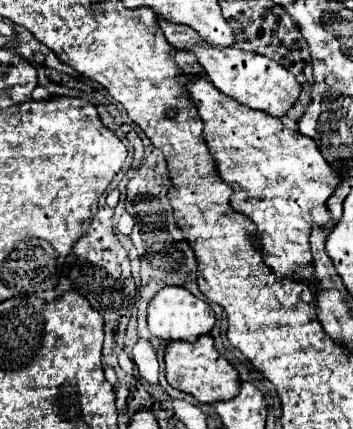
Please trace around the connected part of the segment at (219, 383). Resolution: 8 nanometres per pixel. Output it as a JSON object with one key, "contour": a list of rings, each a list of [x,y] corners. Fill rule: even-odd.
{"contour":[[[209,333],[201,335],[195,343],[169,341],[165,349],[165,375],[171,387],[193,395],[199,403],[227,401],[237,395],[239,387],[237,369],[215,349],[213,337]]]}

